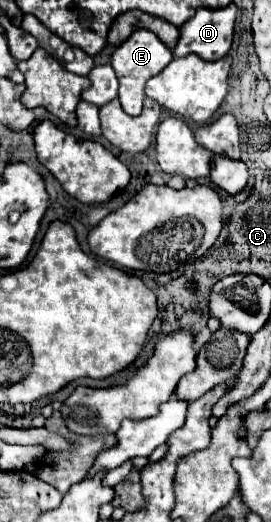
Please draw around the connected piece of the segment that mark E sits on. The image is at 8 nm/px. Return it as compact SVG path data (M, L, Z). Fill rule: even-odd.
M137 29L125 43L121 43L113 55L111 55L111 67L115 69L117 77L119 77L119 101L121 107L127 115L139 115L141 107L143 107L143 99L145 99L145 83L155 77L169 61L173 59L173 53L165 47L163 41L159 41L157 35L145 31L145 29Z

